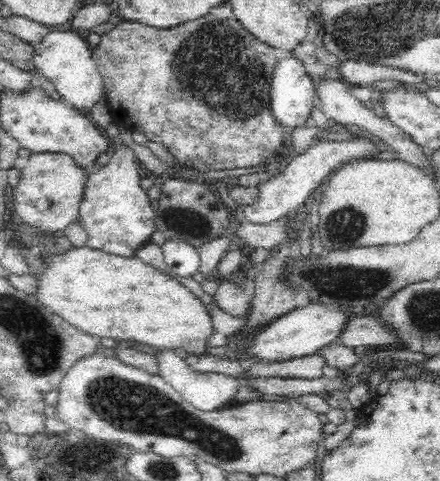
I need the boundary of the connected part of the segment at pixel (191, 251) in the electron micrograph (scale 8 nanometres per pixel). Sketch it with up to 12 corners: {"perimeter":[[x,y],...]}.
{"perimeter":[[166,240],[161,249],[167,269],[177,278],[198,272],[194,245]]}

